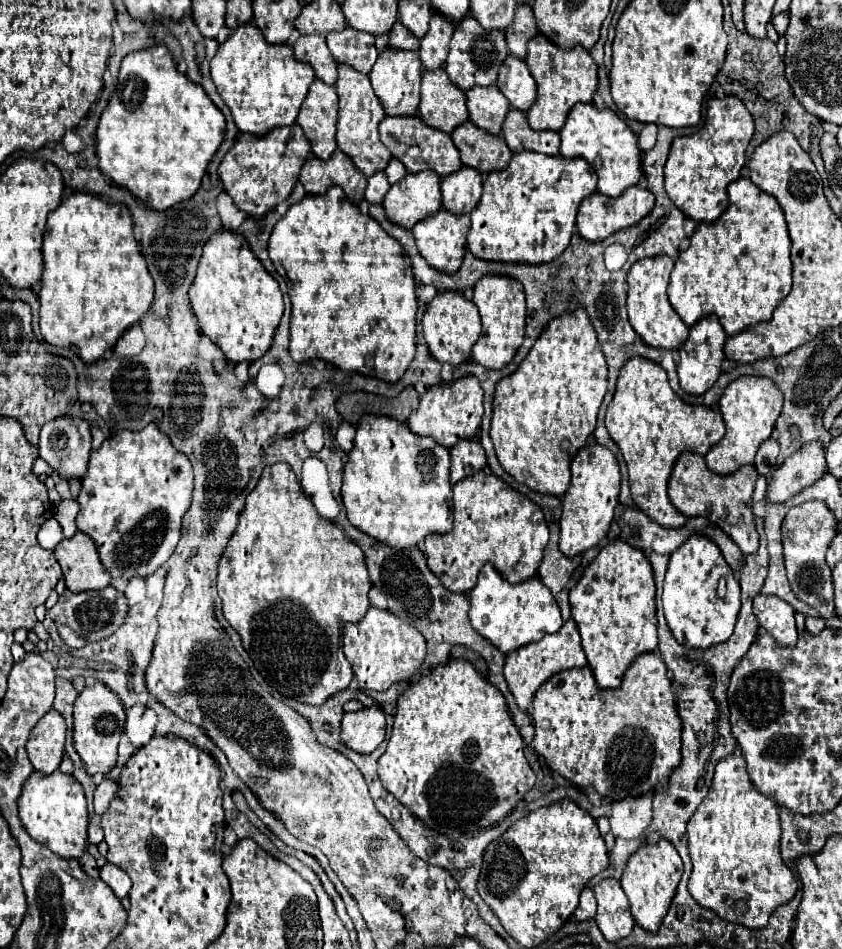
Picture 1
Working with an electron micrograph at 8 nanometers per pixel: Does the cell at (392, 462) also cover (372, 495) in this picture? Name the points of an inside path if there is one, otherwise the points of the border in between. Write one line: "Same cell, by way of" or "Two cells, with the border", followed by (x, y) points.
Same cell, by way of (383, 478)

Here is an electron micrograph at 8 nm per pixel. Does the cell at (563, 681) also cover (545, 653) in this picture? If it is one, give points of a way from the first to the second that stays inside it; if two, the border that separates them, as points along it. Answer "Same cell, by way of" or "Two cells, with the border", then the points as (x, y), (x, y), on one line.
Two cells, with the border (528, 712), (537, 689), (549, 677), (565, 669), (588, 666)

